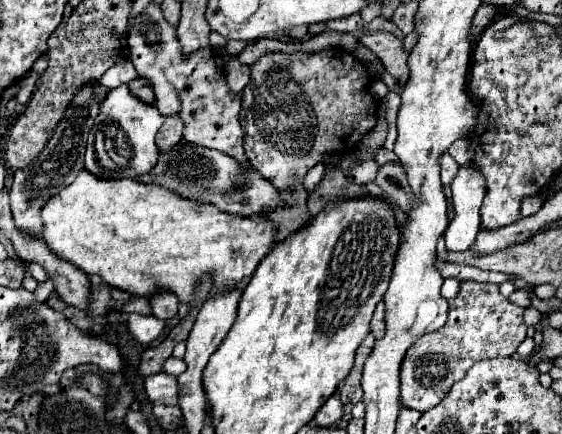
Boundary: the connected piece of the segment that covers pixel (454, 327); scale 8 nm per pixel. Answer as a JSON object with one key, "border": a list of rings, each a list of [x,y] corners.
{"border":[[[462,281],[458,295],[448,299],[448,305],[450,305],[450,311],[448,311],[446,325],[442,325],[442,329],[438,329],[438,331],[422,335],[406,351],[406,357],[402,361],[402,369],[400,369],[400,399],[402,399],[402,405],[406,405],[410,409],[416,409],[420,413],[426,413],[428,409],[438,405],[446,397],[450,387],[456,381],[460,381],[462,375],[466,375],[466,371],[478,359],[484,359],[484,357],[510,357],[512,353],[516,353],[518,345],[526,339],[526,323],[522,321],[524,307],[510,303],[498,291],[498,285],[494,285],[494,283]]]}

